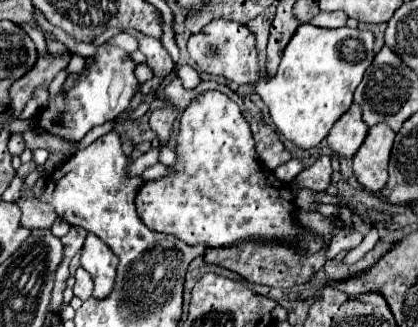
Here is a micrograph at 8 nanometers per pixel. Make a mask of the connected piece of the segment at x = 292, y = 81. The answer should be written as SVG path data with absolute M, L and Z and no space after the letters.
M302 23L284 49L282 63L278 67L276 77L266 83L260 83L256 87L258 95L268 105L268 111L270 111L270 117L272 117L276 129L286 139L290 139L292 143L296 143L302 149L310 149L310 147L318 145L328 135L328 131L334 127L334 123L350 109L352 95L354 95L356 87L360 85L366 69L374 61L372 49L374 49L374 33L372 31L360 31L360 29L350 29L350 27L324 29L324 27L310 25L310 23Z

